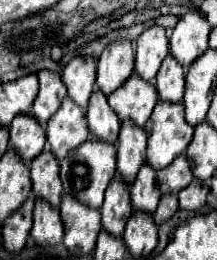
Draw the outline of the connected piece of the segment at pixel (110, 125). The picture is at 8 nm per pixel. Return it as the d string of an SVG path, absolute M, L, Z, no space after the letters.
M94 89L92 97L90 97L88 125L90 125L92 137L116 143L116 137L120 131L120 119L116 117L116 111L110 109L108 99L104 93L100 93L100 89Z

